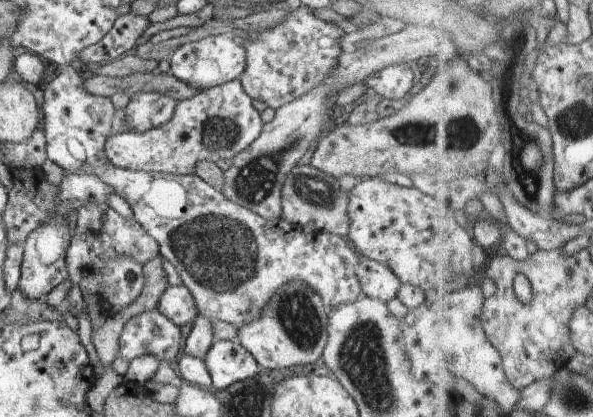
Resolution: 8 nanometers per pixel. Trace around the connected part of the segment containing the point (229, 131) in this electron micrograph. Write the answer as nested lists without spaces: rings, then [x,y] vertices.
[[[232,80],[221,86],[200,90],[193,97],[178,100],[170,121],[164,125],[141,134],[126,131],[108,135],[105,141],[107,158],[116,168],[164,172],[177,176],[192,174],[200,160],[216,162],[218,159],[232,159],[260,135],[264,126],[260,113],[252,106],[252,100],[246,95],[240,80]]]

